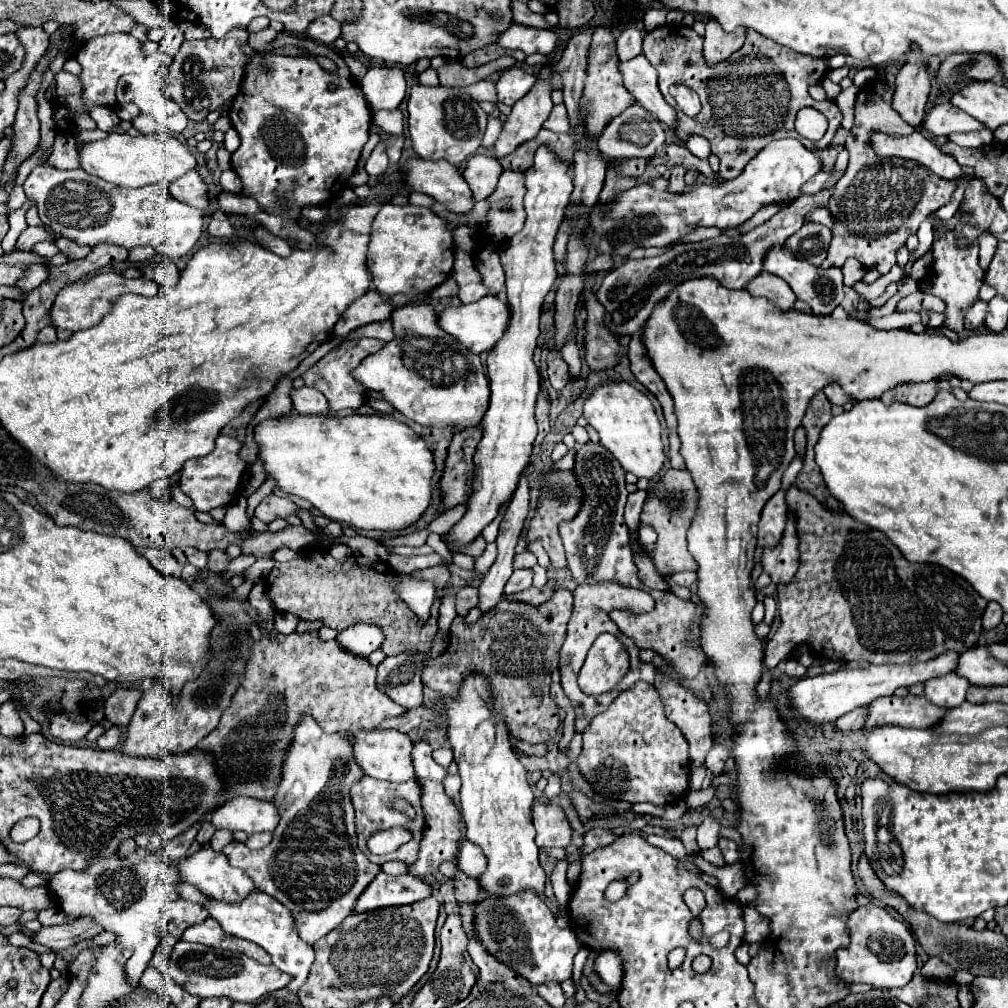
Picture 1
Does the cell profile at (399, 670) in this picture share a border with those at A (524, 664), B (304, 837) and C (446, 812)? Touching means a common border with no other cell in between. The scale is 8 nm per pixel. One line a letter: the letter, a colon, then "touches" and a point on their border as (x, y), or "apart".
A: touches (421, 671)
B: apart
C: apart

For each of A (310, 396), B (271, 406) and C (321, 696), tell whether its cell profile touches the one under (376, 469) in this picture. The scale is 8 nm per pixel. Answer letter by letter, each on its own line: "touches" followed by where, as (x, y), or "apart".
A: touches (312, 415)
B: touches (264, 421)
C: apart

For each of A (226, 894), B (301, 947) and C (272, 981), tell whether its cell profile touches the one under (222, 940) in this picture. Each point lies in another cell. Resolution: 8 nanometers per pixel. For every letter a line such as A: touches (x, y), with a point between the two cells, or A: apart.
A: apart
B: touches (241, 937)
C: touches (227, 949)

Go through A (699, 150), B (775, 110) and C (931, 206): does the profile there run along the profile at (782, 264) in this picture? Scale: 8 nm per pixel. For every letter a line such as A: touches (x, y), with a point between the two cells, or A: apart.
A: apart
B: apart
C: touches (832, 265)

